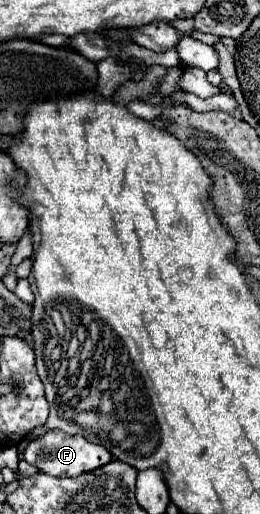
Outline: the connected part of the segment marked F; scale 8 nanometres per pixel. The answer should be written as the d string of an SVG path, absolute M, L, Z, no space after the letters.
M49 431L47 435L31 441L25 449L25 461L35 465L41 473L55 475L55 477L77 477L85 471L93 471L113 459L113 455L103 447L89 443L83 435L67 435L63 431Z

